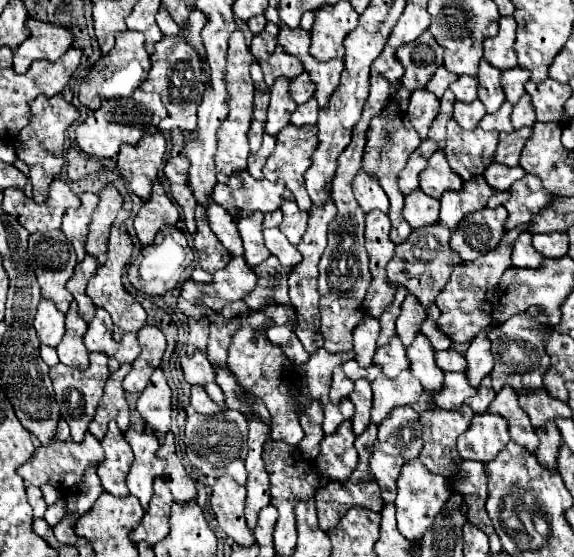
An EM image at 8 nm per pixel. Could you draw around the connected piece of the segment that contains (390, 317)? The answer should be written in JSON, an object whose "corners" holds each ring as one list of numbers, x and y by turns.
{"corners":[[401,286,399,292,395,294,395,300,393,300,391,308,387,308,387,312,383,312,383,316,379,318,379,322,381,322,381,332,379,332,379,340,377,340,379,346,385,346,395,336,395,322,397,322,397,316,399,316,399,310,401,310,401,302,403,302,405,294,407,294,407,290]]}

